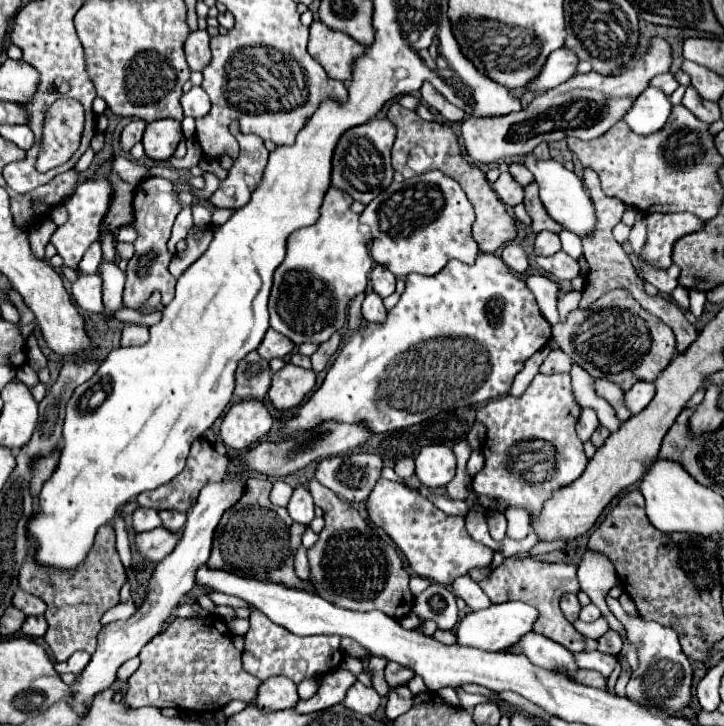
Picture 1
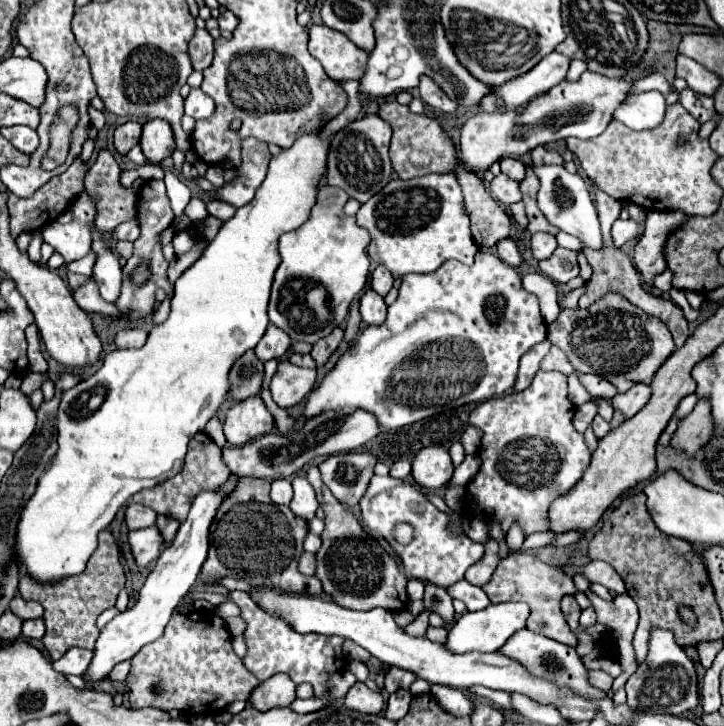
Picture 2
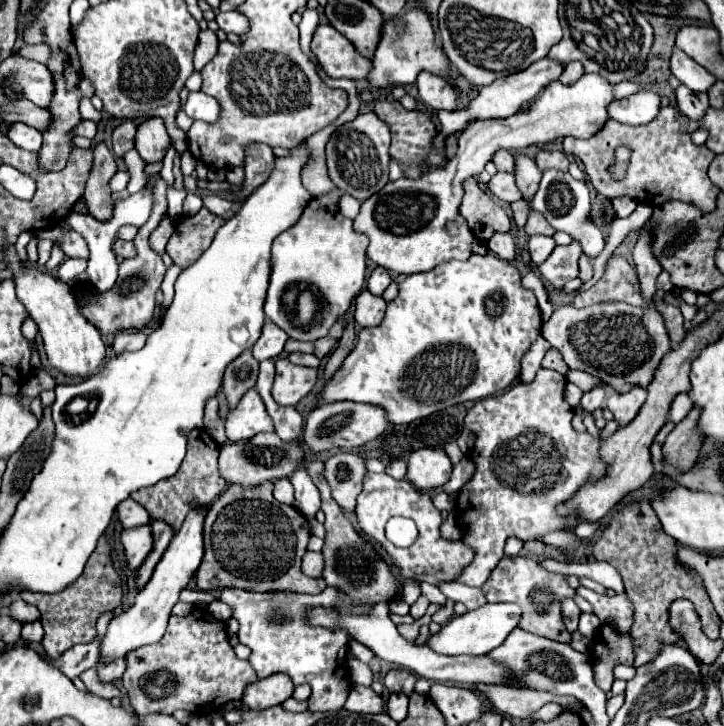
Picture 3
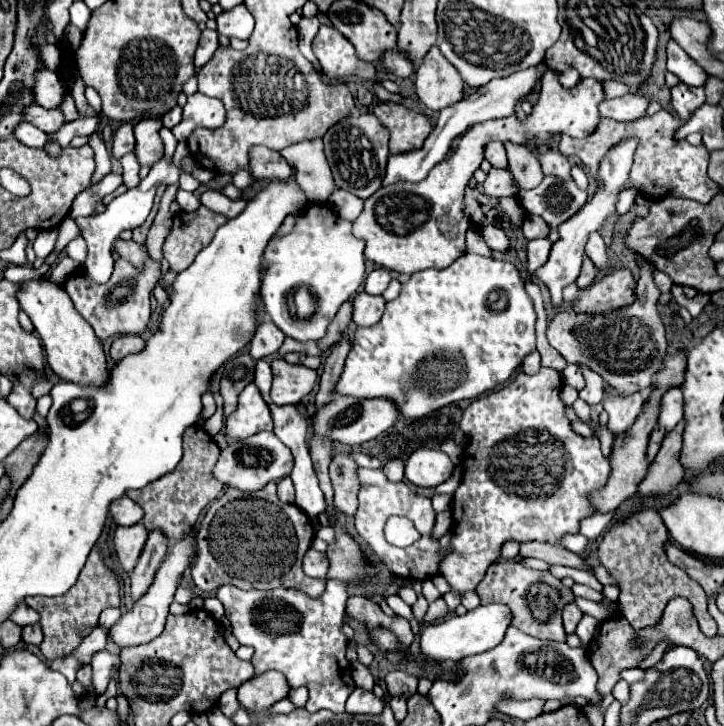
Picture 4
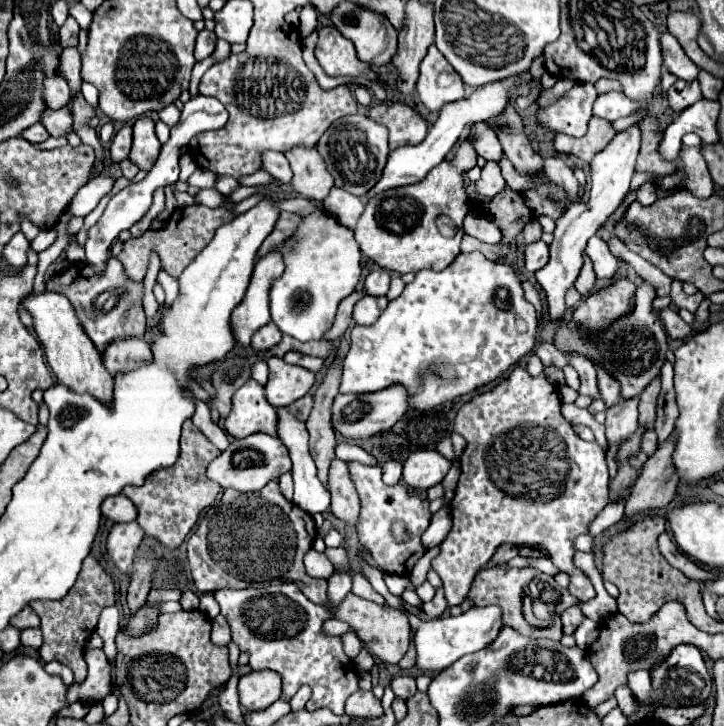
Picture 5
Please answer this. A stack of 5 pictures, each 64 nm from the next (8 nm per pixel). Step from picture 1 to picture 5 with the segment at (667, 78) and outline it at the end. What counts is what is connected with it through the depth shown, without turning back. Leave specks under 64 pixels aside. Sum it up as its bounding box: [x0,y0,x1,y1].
[594,78,622,94]

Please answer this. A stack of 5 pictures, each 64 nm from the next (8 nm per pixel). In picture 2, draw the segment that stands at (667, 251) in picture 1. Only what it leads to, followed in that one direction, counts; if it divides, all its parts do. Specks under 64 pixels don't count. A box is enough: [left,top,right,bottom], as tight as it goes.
[634,210,686,286]

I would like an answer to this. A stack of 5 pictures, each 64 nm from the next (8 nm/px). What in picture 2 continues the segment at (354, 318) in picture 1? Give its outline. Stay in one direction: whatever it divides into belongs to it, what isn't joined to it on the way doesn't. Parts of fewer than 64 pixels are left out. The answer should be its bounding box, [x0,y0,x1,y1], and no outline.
[344,298,362,344]

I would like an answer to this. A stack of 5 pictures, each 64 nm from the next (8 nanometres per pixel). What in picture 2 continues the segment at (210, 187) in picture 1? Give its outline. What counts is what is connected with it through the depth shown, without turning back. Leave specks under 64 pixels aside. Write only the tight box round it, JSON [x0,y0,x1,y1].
[206,166,224,188]

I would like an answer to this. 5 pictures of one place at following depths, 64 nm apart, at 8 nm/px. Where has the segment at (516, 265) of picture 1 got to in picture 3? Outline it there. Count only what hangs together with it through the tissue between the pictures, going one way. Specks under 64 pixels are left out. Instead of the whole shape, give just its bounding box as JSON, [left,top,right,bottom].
[486,232,514,260]

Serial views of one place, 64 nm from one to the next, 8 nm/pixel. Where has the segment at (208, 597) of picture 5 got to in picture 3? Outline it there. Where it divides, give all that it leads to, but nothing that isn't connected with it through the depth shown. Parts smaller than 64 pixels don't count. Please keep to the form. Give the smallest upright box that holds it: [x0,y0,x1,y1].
[208,600,230,622]

